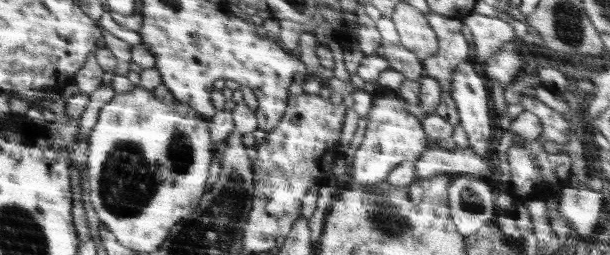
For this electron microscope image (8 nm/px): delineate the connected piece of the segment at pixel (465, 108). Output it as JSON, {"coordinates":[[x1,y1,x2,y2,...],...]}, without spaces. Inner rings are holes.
{"coordinates":[[466,60,456,65,453,70,451,82,451,97,456,103,458,110,458,118,460,118,460,126,464,128,470,149,476,154,483,156,493,166,493,158,487,157,490,134,492,134,492,126,496,121,490,118,490,110,488,109,488,83,486,78,478,73,472,66,470,60]]}

